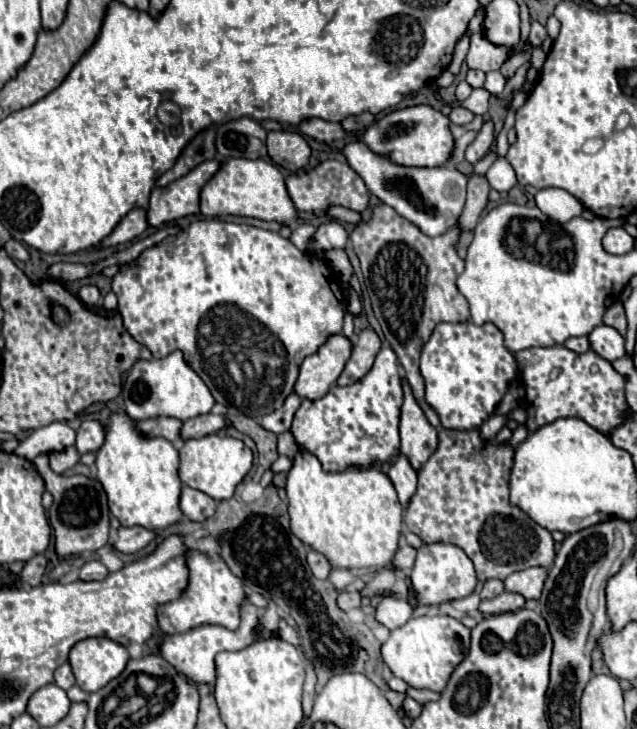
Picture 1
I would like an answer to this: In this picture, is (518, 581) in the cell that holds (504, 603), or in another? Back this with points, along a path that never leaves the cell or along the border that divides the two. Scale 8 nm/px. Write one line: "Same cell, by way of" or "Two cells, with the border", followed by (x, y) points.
Two cells, with the border (505, 591), (514, 592), (515, 594), (521, 594), (523, 598), (526, 598), (526, 601), (528, 603)

